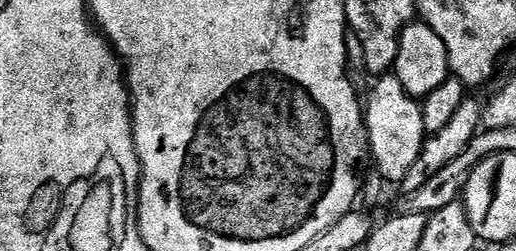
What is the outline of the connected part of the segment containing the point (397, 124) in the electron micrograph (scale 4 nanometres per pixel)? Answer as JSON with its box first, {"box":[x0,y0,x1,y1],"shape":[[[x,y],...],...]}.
{"box":[363,72,426,184],"shape":[[[389,72],[377,77],[363,103],[364,126],[368,130],[368,148],[371,161],[376,161],[375,173],[390,180],[393,184],[403,183],[406,172],[410,172],[414,160],[424,147],[426,131],[424,128],[424,107],[402,88],[395,73]]]}

